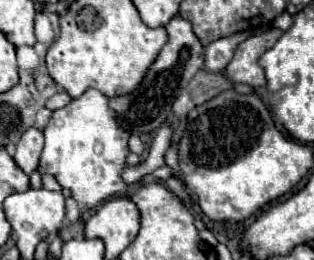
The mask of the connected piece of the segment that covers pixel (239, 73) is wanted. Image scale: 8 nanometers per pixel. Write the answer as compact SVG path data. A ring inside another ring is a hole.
M270 29L266 31L266 35L254 35L244 43L240 43L238 49L234 51L232 61L224 69L224 75L234 83L264 87L266 79L262 67L258 65L258 59L266 49L270 49L278 41L280 35L282 35L280 29Z

